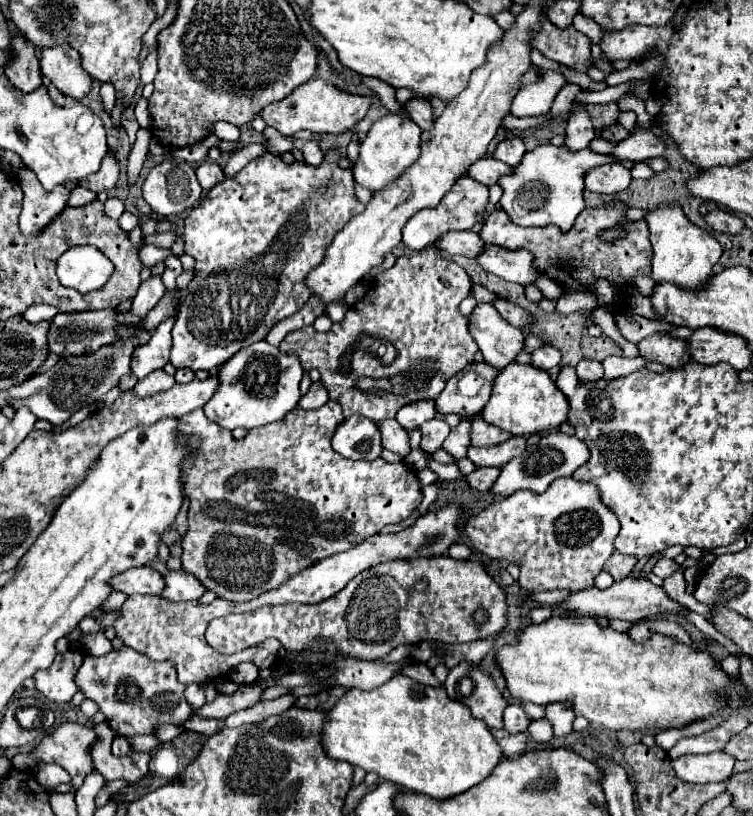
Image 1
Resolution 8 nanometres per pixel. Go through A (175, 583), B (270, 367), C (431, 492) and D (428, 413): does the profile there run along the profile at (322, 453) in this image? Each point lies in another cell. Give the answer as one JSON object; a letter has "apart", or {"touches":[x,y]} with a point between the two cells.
{"A":{"touches":[196,578]},"B":{"touches":[274,421]},"C":{"touches":[422,497]},"D":"apart"}

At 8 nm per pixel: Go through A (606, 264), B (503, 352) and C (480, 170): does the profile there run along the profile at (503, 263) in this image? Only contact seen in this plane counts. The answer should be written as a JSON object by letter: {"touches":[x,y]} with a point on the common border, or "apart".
{"A":{"touches":[517,248]},"B":"apart","C":"apart"}

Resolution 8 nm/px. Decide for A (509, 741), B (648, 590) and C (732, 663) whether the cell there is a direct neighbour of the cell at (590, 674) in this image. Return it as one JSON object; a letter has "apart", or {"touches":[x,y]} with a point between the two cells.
{"A":"apart","B":{"touches":[582,616]},"C":{"touches":[724,672]}}

